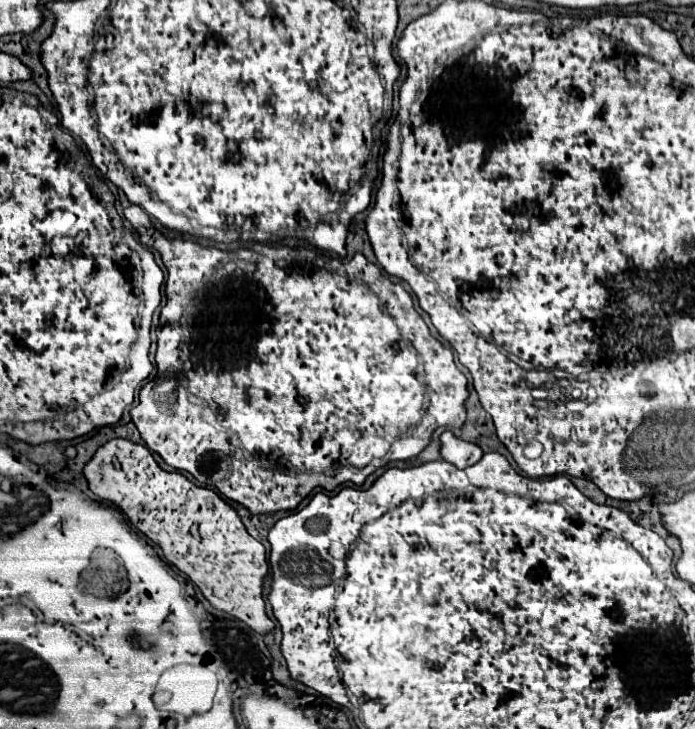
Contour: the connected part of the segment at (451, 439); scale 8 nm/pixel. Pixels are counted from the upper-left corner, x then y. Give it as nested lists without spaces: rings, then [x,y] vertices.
[[[444,431],[440,437],[440,443],[442,443],[440,457],[460,469],[474,465],[482,457],[482,449],[478,445],[458,439],[452,431]]]

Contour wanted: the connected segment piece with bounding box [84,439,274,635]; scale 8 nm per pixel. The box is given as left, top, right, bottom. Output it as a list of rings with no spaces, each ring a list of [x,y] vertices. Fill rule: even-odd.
[[[110,439],[102,447],[96,449],[92,459],[84,465],[84,477],[88,481],[88,487],[94,495],[98,495],[104,501],[110,501],[118,505],[130,523],[146,535],[152,543],[160,545],[164,559],[184,571],[192,583],[202,591],[202,595],[210,601],[214,609],[220,609],[242,623],[246,623],[250,629],[254,629],[260,635],[266,635],[274,629],[274,623],[266,615],[266,601],[262,595],[264,579],[270,571],[270,565],[266,561],[266,549],[260,541],[250,537],[246,527],[242,525],[236,509],[228,505],[218,493],[214,493],[208,487],[194,485],[190,479],[186,479],[178,471],[164,471],[152,457],[152,453],[132,453],[124,451],[120,447],[120,439]],[[138,497],[144,497],[144,505],[138,505]]]

